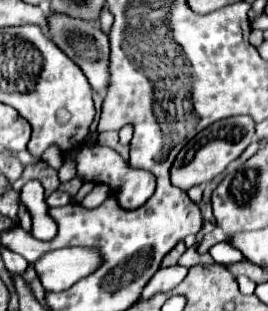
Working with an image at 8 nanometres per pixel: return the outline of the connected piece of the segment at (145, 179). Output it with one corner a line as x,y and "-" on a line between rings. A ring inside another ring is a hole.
97,145
95,149
83,147
79,151
73,151
73,159
77,161
77,177
93,185
111,185
111,195
117,197
121,209
137,209
155,191
155,177
151,173
143,169
133,169
117,151
109,147
103,145

